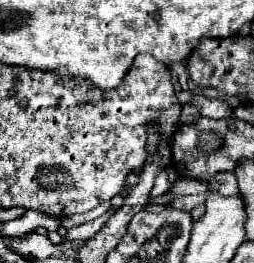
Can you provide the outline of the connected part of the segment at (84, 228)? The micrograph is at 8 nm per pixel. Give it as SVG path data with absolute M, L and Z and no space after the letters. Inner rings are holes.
M114 208L114 210L108 210L104 216L92 220L92 222L86 222L86 224L82 224L82 226L76 226L76 228L68 230L66 238L68 238L68 240L76 240L76 238L80 238L80 240L88 240L88 238L92 238L92 236L100 230L100 226L102 226L114 212L116 212L116 208Z

